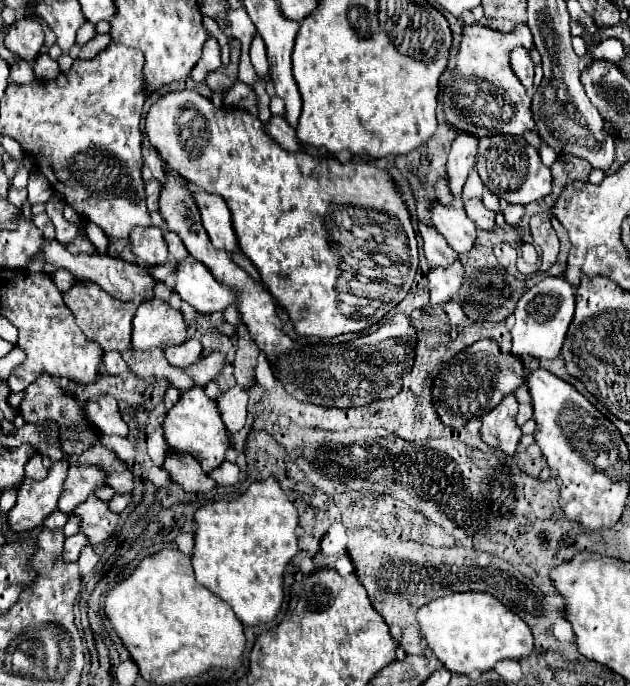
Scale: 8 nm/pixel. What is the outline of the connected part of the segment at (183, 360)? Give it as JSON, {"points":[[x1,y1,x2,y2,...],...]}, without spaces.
{"points":[[188,338,180,346,166,348,164,354,166,354,166,360,172,366,176,366,176,368,188,368,188,366,192,366,194,362,200,360,200,356,202,356,202,344,196,338]]}

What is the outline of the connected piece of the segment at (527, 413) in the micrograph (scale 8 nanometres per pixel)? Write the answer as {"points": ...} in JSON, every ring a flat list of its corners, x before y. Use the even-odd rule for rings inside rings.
{"points":[[526,398,526,400,522,400,520,402,520,410,518,410,518,416,516,416,516,422,520,424,520,426,524,426,524,422,528,422,530,418,532,418,532,402]]}

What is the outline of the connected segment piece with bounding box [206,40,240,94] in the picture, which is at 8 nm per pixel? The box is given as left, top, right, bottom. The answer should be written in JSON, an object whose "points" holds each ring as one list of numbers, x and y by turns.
{"points":[[230,40,230,62,206,76,206,84,216,94,226,94,236,82,236,70,240,62,240,40]]}

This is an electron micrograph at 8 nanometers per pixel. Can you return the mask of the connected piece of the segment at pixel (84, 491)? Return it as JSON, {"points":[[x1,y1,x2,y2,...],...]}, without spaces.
{"points":[[70,464,70,470,64,482,64,492,58,500,58,510,70,516,74,508,78,508,82,500,86,500,86,496,96,494,96,490,104,486,108,484,106,484,106,472,102,472,102,468,94,464,84,464,84,466]]}

